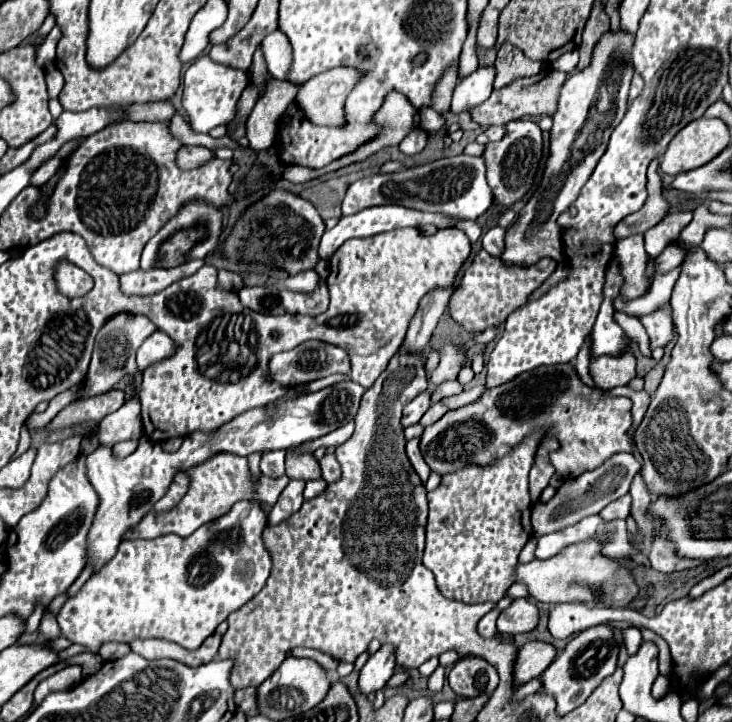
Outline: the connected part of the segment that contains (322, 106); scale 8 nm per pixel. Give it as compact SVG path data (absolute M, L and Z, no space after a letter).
M335 67L309 79L297 93L297 103L307 119L317 125L345 123L345 99L355 83L361 81L361 71L355 67Z

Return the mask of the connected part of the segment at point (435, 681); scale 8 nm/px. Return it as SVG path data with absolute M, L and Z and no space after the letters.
M439 665L437 669L432 673L432 675L428 678L427 689L431 693L437 694L442 690L445 679L445 668Z

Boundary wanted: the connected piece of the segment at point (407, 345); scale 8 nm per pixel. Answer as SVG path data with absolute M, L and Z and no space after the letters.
M441 287L441 291L429 291L425 299L421 299L417 315L413 317L413 323L409 325L407 337L403 341L405 351L423 351L425 343L431 339L433 329L437 327L449 297L455 287Z

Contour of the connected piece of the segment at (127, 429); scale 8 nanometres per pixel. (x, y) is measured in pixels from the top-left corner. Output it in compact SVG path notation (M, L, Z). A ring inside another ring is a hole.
M127 401L119 411L107 415L99 423L99 441L105 447L113 447L117 441L139 439L141 437L141 411L139 401Z

